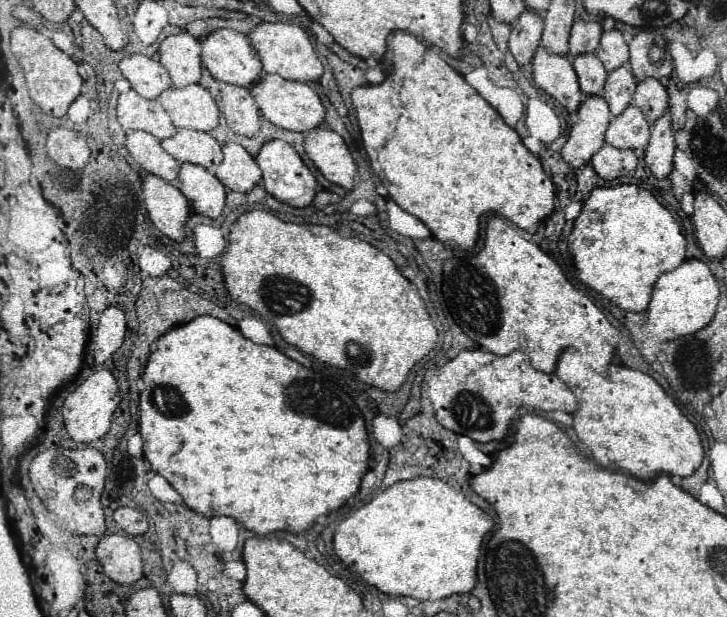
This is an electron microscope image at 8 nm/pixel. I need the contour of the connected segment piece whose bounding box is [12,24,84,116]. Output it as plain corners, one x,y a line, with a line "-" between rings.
18,26
12,32
12,52
18,56
22,68
26,70
28,92
32,100
50,116
64,116
70,104
80,96
84,80
78,74
78,64
54,46
54,42
32,26

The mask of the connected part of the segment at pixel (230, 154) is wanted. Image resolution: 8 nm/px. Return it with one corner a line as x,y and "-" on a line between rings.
240,144
224,146
224,160
216,166
218,180
232,192
250,192
262,182
262,170
254,156

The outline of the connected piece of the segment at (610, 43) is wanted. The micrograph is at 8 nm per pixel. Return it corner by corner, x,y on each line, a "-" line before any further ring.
616,28
604,30
600,44
596,48
596,54
608,70
614,70
614,68
626,64
628,62
628,44
624,42
622,32

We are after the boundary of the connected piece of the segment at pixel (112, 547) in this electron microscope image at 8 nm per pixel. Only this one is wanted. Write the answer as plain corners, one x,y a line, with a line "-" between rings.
106,534
98,544
98,560
106,574
118,584
134,584
144,574
140,546
132,536

